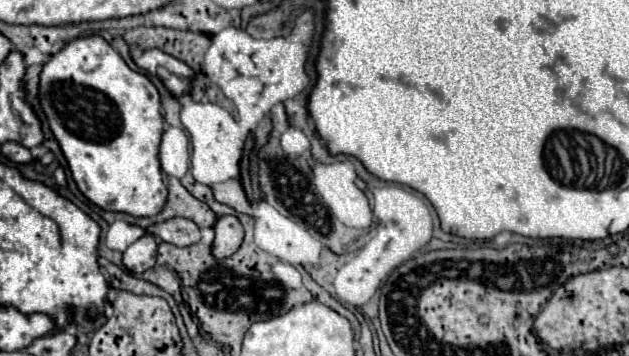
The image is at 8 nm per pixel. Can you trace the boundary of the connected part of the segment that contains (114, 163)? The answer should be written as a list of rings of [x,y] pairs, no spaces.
[[[99,35],[67,41],[57,55],[51,55],[39,75],[39,105],[49,121],[73,181],[79,191],[105,211],[123,211],[133,217],[153,217],[163,209],[167,187],[159,169],[159,141],[165,129],[159,113],[159,93],[143,75],[127,67],[121,55]]]

